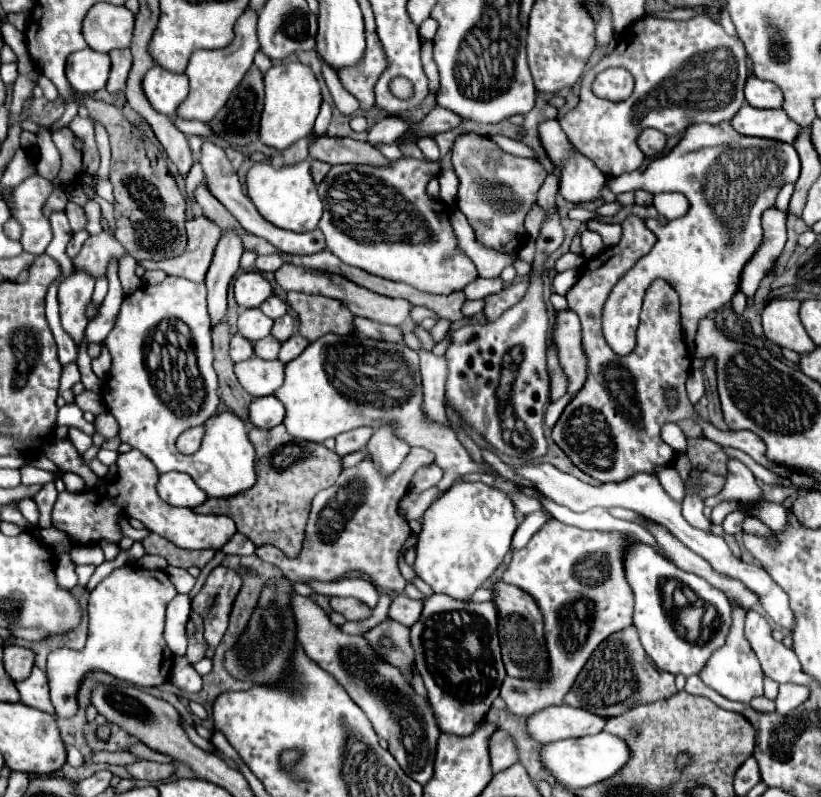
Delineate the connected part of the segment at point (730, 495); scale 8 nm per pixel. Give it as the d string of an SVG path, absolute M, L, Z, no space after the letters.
M728 458L728 480L724 490L718 496L706 498L706 506L714 508L722 500L740 500L742 504L756 504L762 500L762 490L756 484L752 472L738 460Z

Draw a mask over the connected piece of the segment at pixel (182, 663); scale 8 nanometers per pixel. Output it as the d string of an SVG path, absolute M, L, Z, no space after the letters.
M184 656L174 658L172 680L174 680L174 686L184 692L200 692L202 690L202 678L192 670L190 662Z

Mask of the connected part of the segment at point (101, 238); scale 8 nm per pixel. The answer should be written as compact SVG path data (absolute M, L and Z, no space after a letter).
M100 232L84 242L80 254L72 258L72 266L74 270L94 270L94 278L100 278L106 276L110 260L120 260L124 254L124 246L114 236Z

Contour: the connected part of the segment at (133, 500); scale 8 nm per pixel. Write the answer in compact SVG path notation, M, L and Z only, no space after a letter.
M130 450L120 454L116 480L100 484L96 488L84 492L71 493L67 490L58 494L52 510L52 526L68 534L76 546L94 546L102 540L118 544L122 540L120 518L136 518L144 522L150 532L156 532L170 540L172 544L188 550L204 550L204 548L222 548L234 534L234 520L228 516L202 516L192 512L190 508L174 508L166 504L158 492L156 482L160 474L156 466L138 450Z

